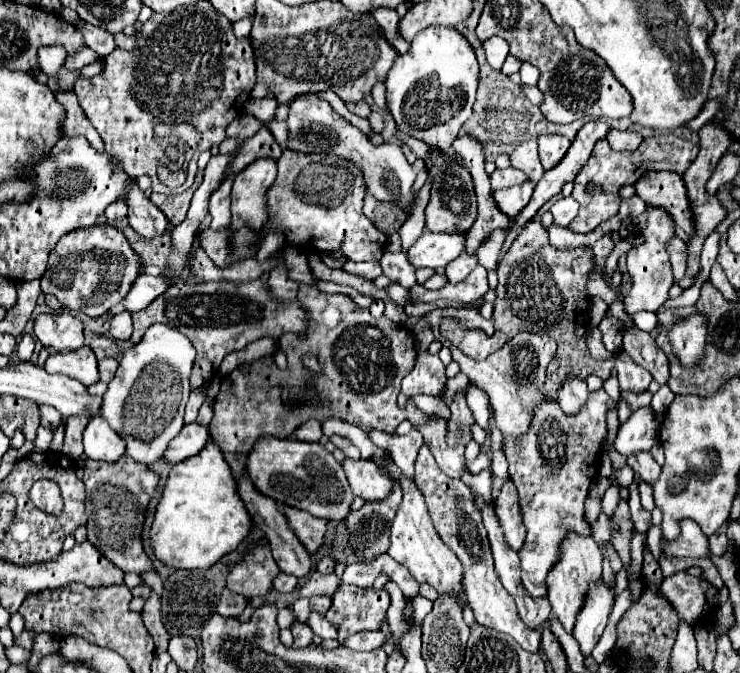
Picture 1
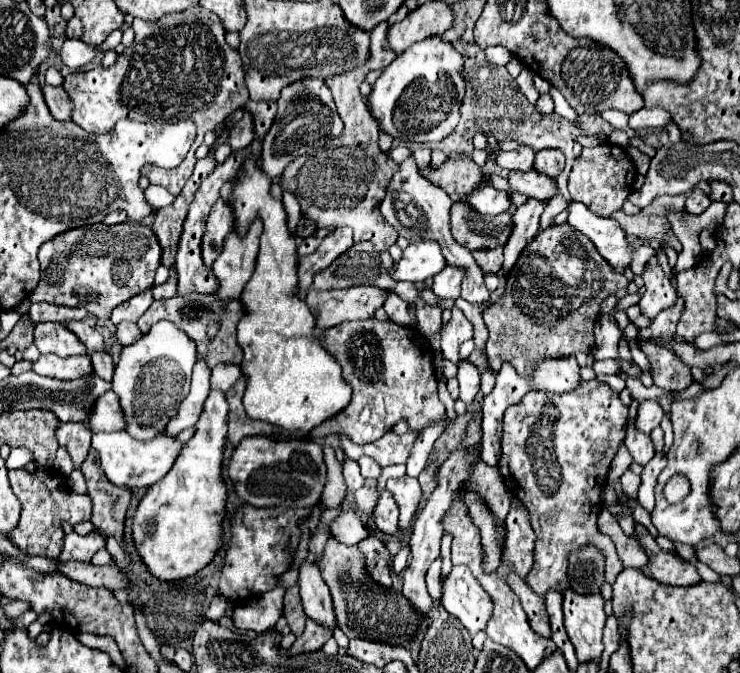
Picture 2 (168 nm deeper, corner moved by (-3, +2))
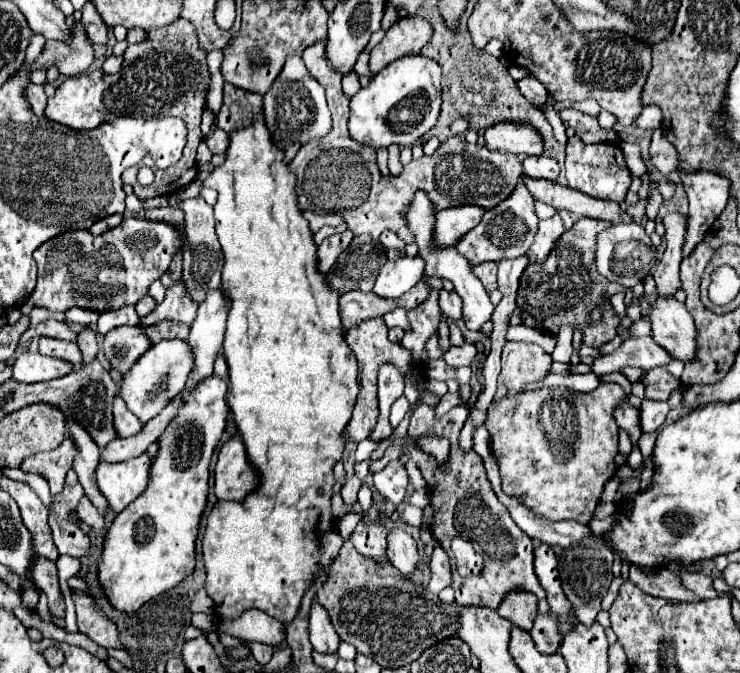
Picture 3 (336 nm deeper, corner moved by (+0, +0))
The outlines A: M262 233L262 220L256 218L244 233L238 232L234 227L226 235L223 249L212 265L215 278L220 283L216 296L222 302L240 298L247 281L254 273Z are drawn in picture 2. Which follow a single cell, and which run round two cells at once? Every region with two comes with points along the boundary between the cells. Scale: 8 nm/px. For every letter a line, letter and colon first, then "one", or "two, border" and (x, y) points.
A: one

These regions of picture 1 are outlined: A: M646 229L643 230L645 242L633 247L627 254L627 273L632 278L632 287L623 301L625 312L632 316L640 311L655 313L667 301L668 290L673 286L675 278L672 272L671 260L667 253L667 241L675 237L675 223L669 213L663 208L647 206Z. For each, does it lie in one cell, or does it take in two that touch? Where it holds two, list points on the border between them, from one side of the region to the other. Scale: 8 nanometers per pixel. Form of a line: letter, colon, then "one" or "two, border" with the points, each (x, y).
A: one

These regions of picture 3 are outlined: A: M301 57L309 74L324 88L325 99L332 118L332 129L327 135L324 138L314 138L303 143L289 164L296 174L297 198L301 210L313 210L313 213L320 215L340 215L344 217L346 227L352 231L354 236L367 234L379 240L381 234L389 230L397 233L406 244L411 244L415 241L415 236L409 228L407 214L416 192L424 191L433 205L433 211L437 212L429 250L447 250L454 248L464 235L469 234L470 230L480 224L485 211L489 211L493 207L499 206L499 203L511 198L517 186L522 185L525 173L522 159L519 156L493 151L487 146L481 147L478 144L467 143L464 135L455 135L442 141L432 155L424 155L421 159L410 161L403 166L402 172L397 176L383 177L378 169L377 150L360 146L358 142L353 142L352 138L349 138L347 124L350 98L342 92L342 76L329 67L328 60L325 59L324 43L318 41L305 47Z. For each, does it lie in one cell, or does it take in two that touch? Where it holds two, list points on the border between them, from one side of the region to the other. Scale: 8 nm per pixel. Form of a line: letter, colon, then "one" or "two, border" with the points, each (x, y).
A: two, border (485, 210), (477, 205), (468, 204), (449, 206), (437, 212)

